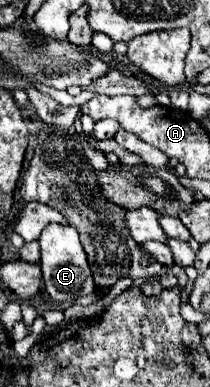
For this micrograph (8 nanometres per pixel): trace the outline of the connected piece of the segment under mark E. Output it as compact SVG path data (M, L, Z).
M48 224L38 242L42 248L42 288L52 300L70 302L80 296L88 296L96 290L96 286L90 286L90 268L86 264L86 252L80 246L76 228Z

